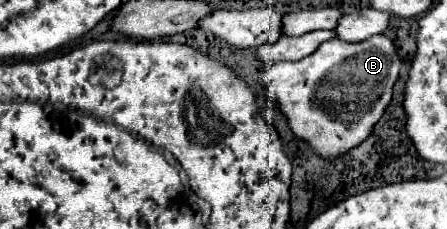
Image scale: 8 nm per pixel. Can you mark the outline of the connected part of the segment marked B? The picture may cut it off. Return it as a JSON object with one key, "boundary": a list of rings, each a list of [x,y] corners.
{"boundary":[[[382,34],[372,36],[364,42],[344,42],[332,38],[320,44],[320,48],[312,56],[306,56],[300,62],[272,64],[264,68],[264,76],[268,80],[266,86],[274,94],[294,138],[298,142],[304,142],[314,154],[322,156],[324,160],[340,158],[370,138],[372,128],[382,118],[386,106],[392,100],[392,86],[398,80],[398,72],[400,58],[396,54],[396,46],[390,38]]]}

